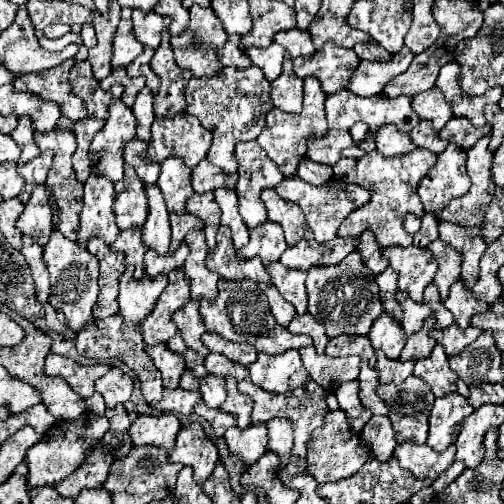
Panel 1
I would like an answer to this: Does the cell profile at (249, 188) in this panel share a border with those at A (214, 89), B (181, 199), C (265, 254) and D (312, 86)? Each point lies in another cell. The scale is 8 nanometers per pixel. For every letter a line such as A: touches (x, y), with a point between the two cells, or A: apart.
A: touches (234, 151)
B: apart
C: touches (258, 225)
D: touches (270, 158)

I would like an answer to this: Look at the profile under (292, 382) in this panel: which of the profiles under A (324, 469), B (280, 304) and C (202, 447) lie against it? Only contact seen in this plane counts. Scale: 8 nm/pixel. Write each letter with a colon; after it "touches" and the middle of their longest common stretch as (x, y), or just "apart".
A: apart
B: apart
C: apart

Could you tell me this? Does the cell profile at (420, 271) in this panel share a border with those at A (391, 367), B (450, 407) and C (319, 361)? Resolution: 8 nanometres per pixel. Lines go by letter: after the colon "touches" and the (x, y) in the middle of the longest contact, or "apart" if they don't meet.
A: apart
B: apart
C: apart

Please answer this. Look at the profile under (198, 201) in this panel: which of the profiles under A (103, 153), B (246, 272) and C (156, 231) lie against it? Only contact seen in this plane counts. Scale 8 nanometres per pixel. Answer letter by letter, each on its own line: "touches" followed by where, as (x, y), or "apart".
A: apart
B: touches (215, 240)
C: apart

